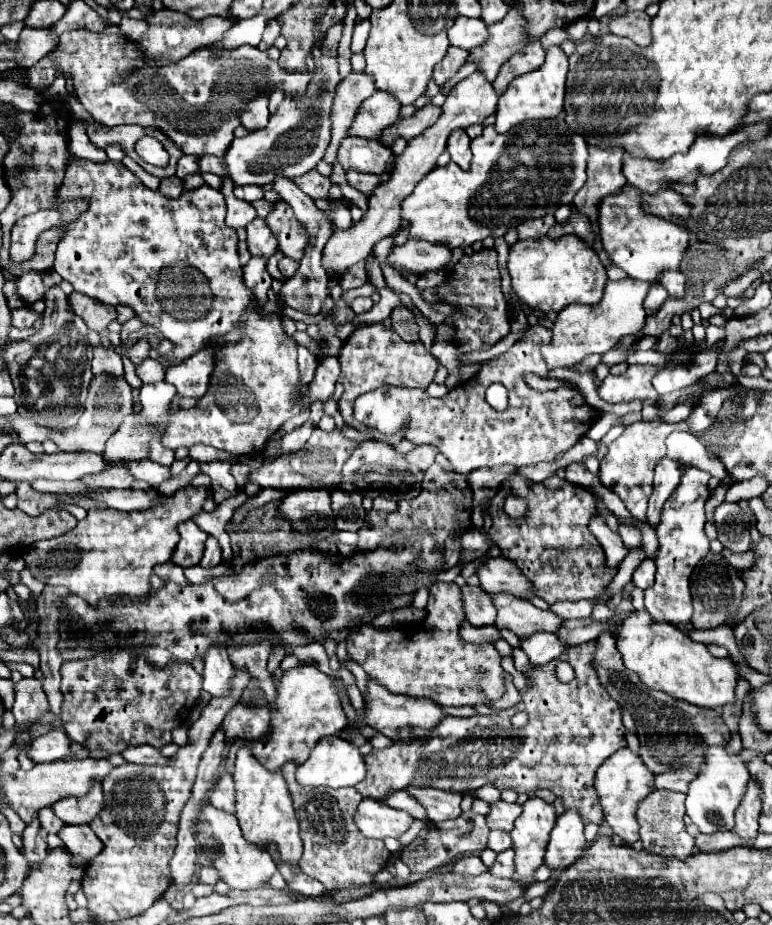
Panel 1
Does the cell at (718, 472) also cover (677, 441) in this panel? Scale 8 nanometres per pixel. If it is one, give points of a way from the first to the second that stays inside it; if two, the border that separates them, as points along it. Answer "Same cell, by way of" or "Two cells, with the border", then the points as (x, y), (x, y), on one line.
Same cell, by way of (698, 456)

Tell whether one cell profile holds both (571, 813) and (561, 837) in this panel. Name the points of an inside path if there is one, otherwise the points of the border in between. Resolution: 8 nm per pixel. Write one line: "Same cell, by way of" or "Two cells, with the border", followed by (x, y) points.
Same cell, by way of (565, 825)

